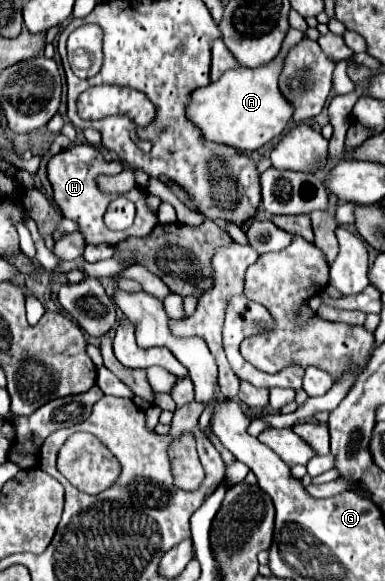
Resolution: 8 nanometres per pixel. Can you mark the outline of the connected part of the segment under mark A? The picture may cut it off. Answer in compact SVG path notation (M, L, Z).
M291 27L283 41L281 53L277 55L279 59L275 59L273 63L265 67L257 67L257 69L247 69L247 67L229 69L221 75L219 81L193 91L189 105L185 109L187 119L201 131L201 135L207 141L229 145L243 153L251 153L263 147L265 143L269 143L271 139L279 137L293 115L293 107L277 91L277 79L281 73L285 51L289 51L291 45L297 45L301 37L303 37L303 31Z

